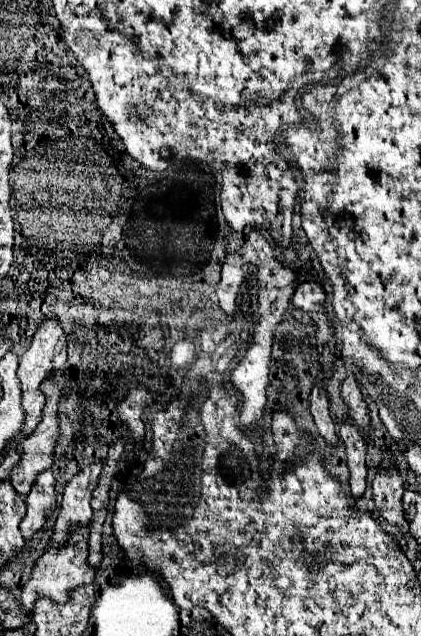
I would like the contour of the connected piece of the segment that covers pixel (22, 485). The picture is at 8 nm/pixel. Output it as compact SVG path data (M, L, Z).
M61 371L53 373L53 377L49 377L49 379L41 385L41 391L43 391L45 397L47 397L47 403L45 403L45 407L43 407L43 419L41 419L41 423L35 427L35 431L33 431L25 441L21 441L23 457L21 457L21 461L19 461L19 463L13 467L13 471L11 471L11 485L13 485L13 489L15 489L23 499L29 495L29 491L31 491L31 487L33 487L37 475L43 473L43 471L47 471L47 469L51 467L51 463L53 463L53 447L55 447L55 441L57 441L57 427L59 427L59 423L57 423L57 405L59 405L59 397L61 397L61 385L63 385L63 375L61 375Z

